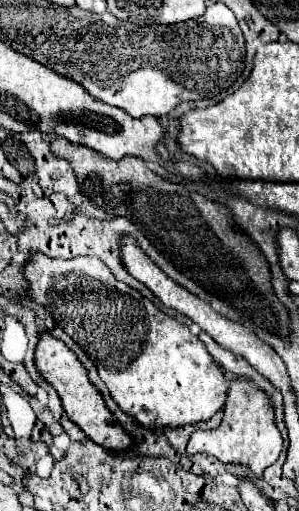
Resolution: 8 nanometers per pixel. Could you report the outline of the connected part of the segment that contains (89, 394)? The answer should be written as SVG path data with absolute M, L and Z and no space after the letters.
M44 332L38 342L38 350L36 350L36 366L38 366L40 374L60 394L60 400L62 400L62 406L64 406L68 418L74 420L96 444L100 444L108 450L114 450L114 452L130 450L134 446L134 438L122 426L118 426L118 422L114 420L114 416L106 408L102 394L90 382L86 368L82 366L82 362L78 362L76 354L62 340L56 340L52 334Z

